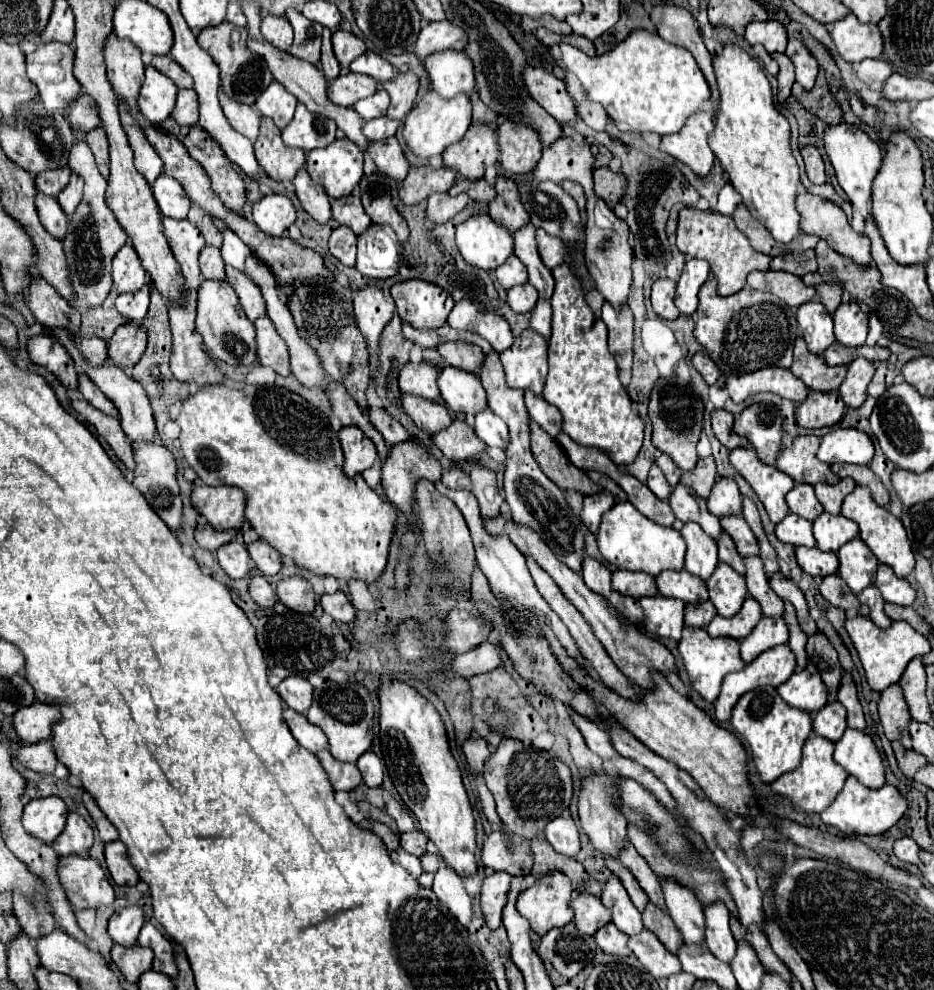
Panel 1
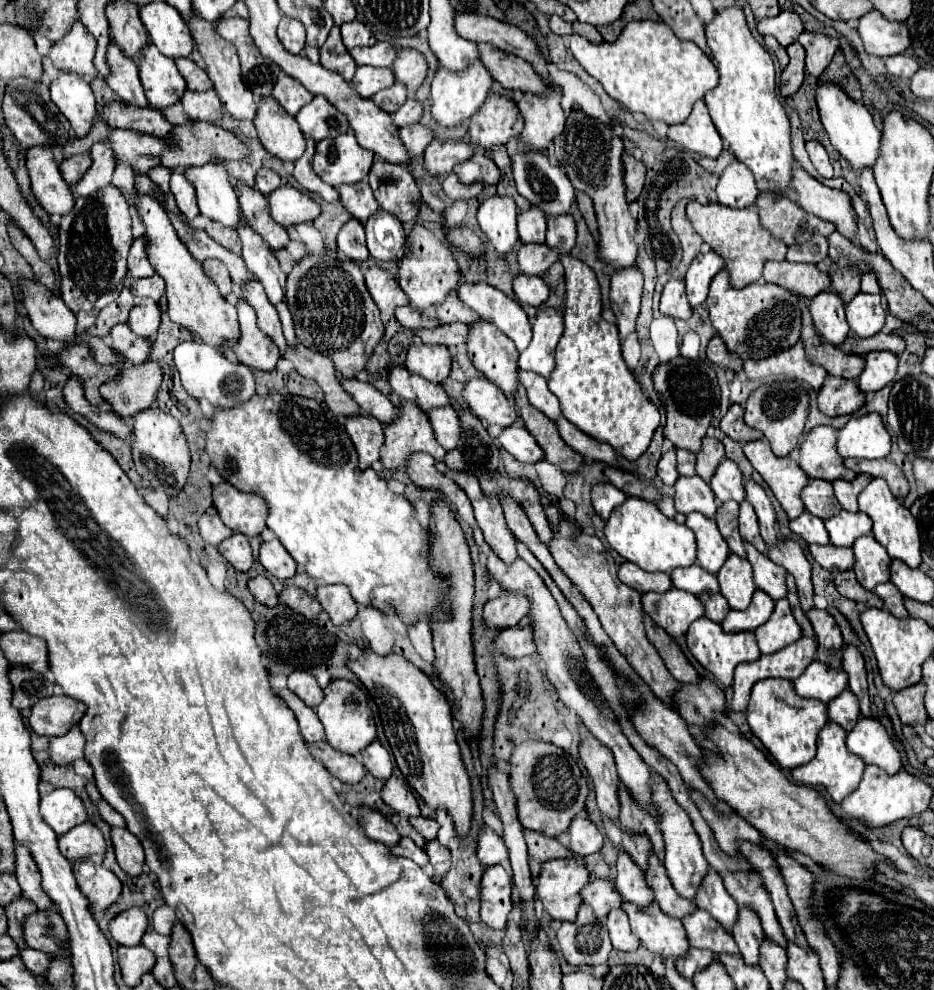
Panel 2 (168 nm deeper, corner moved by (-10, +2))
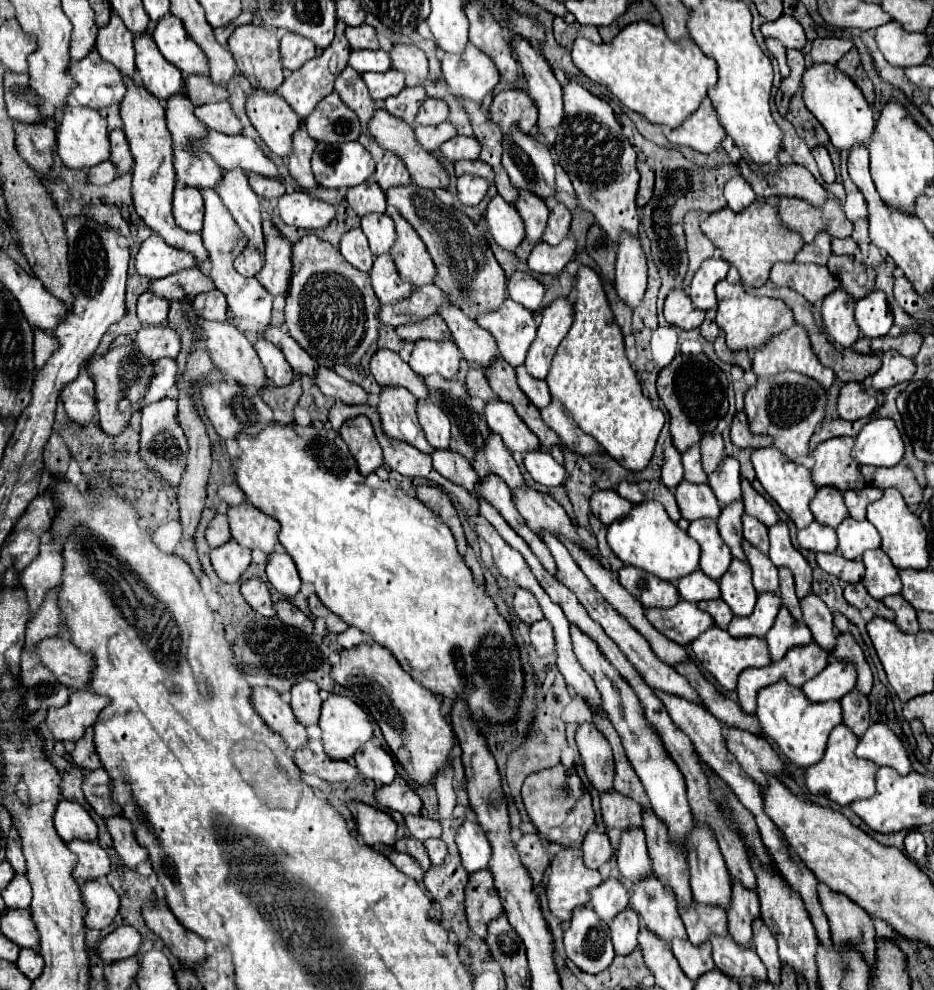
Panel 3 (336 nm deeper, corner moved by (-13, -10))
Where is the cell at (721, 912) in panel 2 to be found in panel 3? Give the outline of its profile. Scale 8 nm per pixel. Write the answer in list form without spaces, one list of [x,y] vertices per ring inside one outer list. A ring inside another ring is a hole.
[[[696,826],[688,836],[688,864],[690,864],[690,886],[694,900],[700,904],[710,904],[728,910],[730,908],[730,894],[732,894],[732,880],[728,876],[728,868],[724,858],[720,856],[720,848],[716,838],[708,828]]]

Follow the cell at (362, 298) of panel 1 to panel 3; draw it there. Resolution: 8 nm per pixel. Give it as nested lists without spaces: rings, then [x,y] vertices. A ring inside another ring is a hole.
[[[390,254],[376,256],[370,278],[380,304],[398,304],[400,300],[406,300],[412,292],[412,286],[398,276]]]

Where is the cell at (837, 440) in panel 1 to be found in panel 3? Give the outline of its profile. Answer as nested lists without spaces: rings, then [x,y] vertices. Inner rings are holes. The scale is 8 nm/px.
[[[872,418],[856,436],[852,448],[852,460],[860,466],[896,466],[902,460],[902,454],[902,436],[894,420],[888,418]]]

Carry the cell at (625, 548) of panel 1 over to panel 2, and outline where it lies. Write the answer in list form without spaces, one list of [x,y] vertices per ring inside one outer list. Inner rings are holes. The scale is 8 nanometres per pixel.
[[[627,498],[615,508],[605,526],[605,538],[627,562],[637,564],[647,572],[671,572],[677,566],[691,566],[695,562],[695,536],[685,524],[667,518],[653,502],[643,498]]]

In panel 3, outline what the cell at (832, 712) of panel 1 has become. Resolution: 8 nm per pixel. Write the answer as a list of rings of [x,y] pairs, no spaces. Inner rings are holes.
[[[852,690],[840,700],[840,704],[842,704],[842,724],[848,726],[860,738],[870,724],[868,698],[858,690]]]

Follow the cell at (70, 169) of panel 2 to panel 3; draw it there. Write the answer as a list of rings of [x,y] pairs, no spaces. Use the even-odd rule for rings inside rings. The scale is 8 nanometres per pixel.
[[[106,160],[104,164],[98,164],[98,166],[94,166],[94,168],[88,172],[86,184],[102,186],[102,184],[110,184],[114,178],[116,178],[116,168],[112,166],[112,162],[108,164],[108,160]]]

